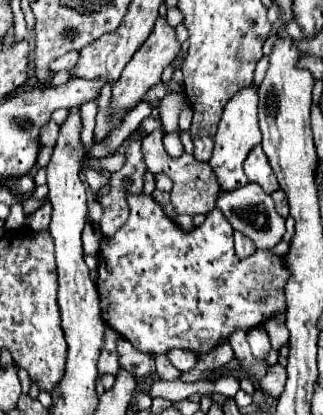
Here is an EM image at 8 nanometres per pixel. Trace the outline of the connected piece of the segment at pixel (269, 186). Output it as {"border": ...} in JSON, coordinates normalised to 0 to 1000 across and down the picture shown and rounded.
{"border":[[[805,347],[786,352],[780,366],[768,371],[768,381],[755,390],[755,414],[762,414],[768,434],[774,439],[799,439],[824,467],[842,467],[848,458],[867,453],[861,434],[848,429],[848,414],[842,414],[836,395],[830,395],[830,381],[824,381],[824,371],[817,371]]]}

